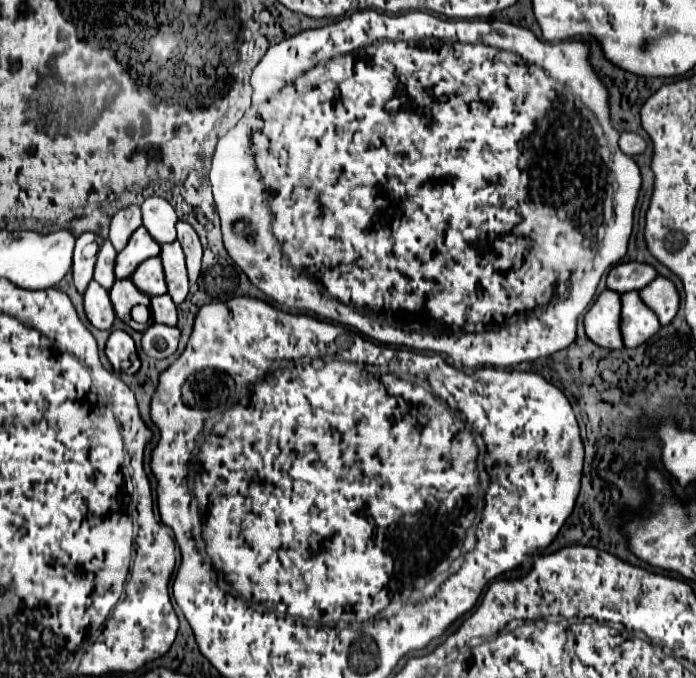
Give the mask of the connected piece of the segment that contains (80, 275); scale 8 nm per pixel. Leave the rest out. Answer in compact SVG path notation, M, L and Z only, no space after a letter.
M86 232L76 240L72 274L74 274L74 286L80 294L84 294L88 282L92 280L96 254L98 254L98 248L102 246L102 242L104 240L98 234L92 234L92 232Z

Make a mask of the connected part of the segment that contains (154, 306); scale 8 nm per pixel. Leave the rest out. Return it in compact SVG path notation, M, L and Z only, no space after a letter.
M168 294L150 298L150 312L154 322L162 322L168 326L176 326L176 304Z

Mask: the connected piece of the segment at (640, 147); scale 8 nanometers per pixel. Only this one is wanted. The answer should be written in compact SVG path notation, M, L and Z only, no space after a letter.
M620 132L620 150L628 156L636 156L636 154L642 154L646 150L646 142L634 134L634 132Z

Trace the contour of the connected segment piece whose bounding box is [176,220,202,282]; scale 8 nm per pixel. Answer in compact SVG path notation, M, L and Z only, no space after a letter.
M180 220L176 224L176 228L178 228L178 242L182 244L182 250L184 250L184 256L186 256L188 278L190 278L190 282L196 282L196 278L200 276L200 260L202 260L202 246L200 246L198 234L184 220Z

